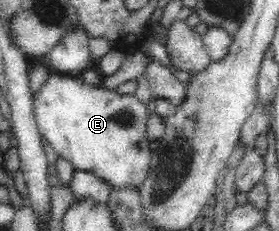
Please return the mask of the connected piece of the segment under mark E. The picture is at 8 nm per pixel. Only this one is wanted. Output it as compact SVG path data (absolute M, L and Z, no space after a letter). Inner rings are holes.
M51 70L32 101L41 135L75 170L95 174L109 182L111 189L127 186L140 189L149 169L152 150L146 132L147 107L134 94L119 95L115 90L92 87L79 76Z

